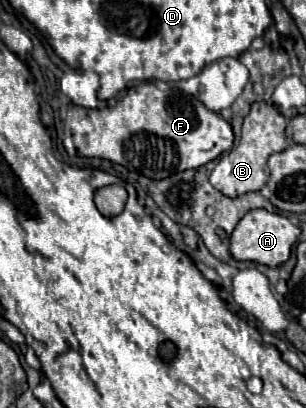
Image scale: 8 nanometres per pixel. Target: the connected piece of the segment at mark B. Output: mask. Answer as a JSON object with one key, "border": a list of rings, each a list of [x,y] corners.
{"border":[[[253,102],[251,110],[243,122],[243,134],[241,134],[239,146],[229,150],[219,160],[219,164],[215,166],[215,170],[209,176],[211,184],[229,198],[235,198],[235,196],[249,192],[260,192],[263,184],[269,178],[267,158],[275,152],[283,152],[289,146],[287,136],[285,136],[285,128],[287,128],[287,118],[273,104]]]}

